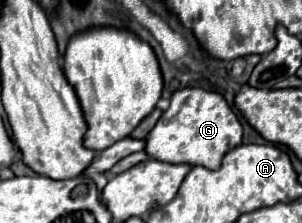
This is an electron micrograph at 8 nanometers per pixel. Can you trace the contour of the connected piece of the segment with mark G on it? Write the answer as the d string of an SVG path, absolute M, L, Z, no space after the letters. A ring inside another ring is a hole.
M184 87L172 93L170 107L162 113L154 129L146 135L144 143L144 151L152 159L174 165L186 163L218 169L222 157L242 143L242 125L220 93L202 87Z

